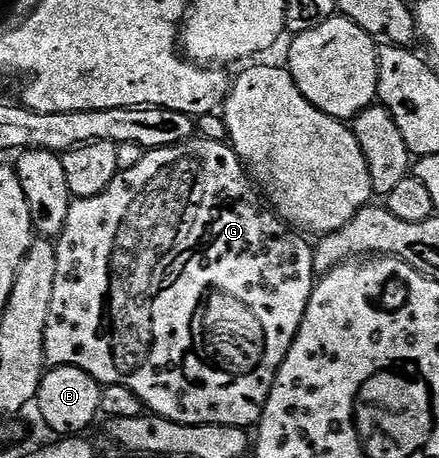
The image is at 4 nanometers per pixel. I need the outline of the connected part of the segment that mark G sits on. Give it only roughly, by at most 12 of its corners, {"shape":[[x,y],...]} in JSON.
{"shape":[[198,135],[71,200],[44,351],[254,427],[315,246]]}

